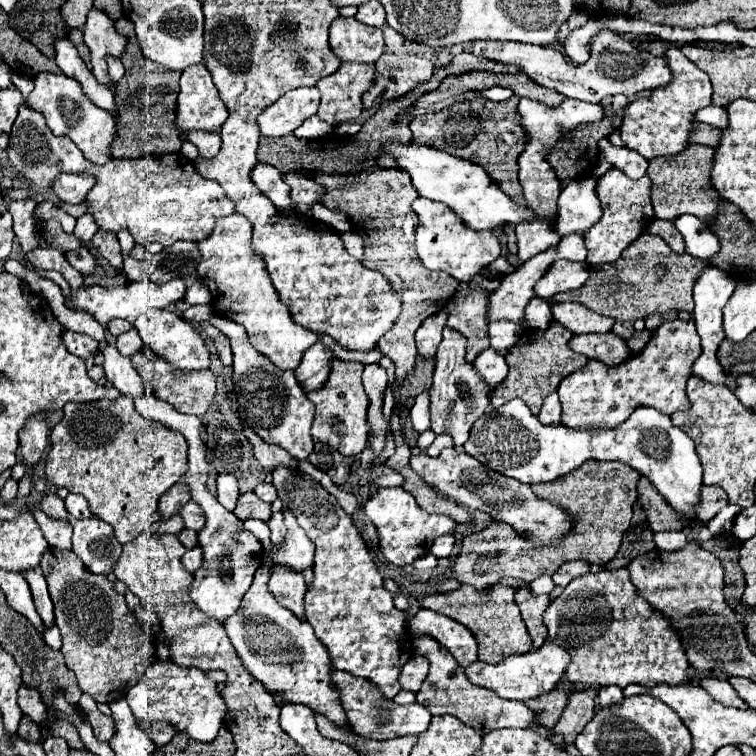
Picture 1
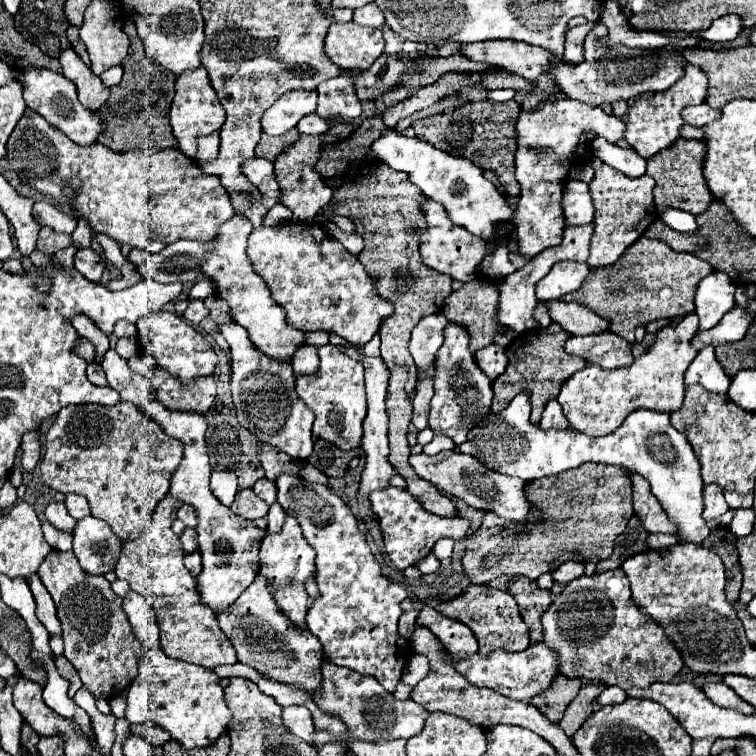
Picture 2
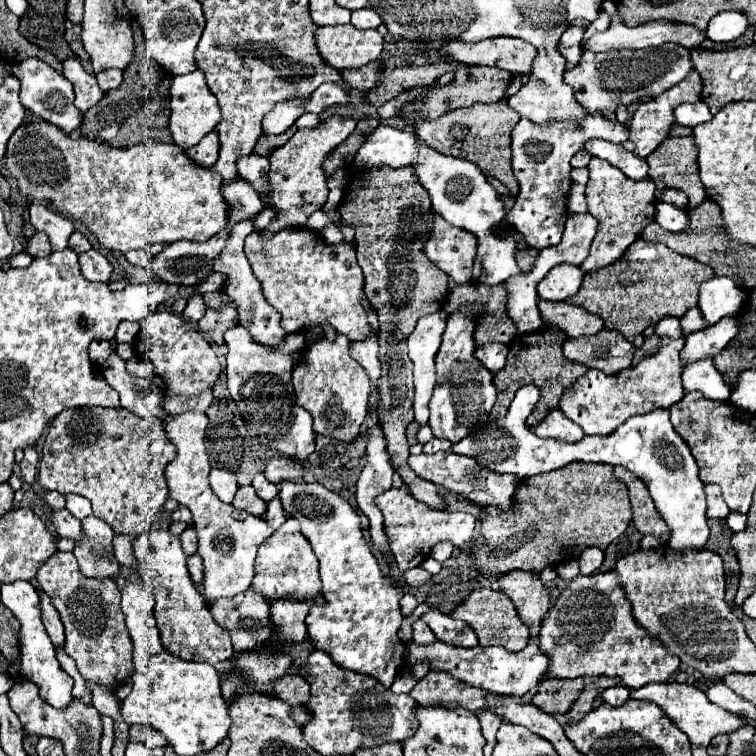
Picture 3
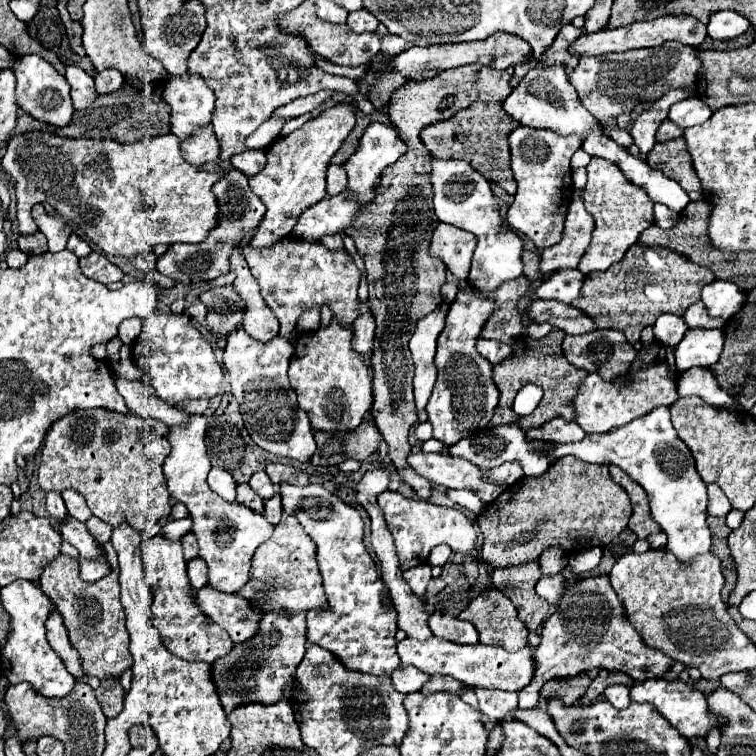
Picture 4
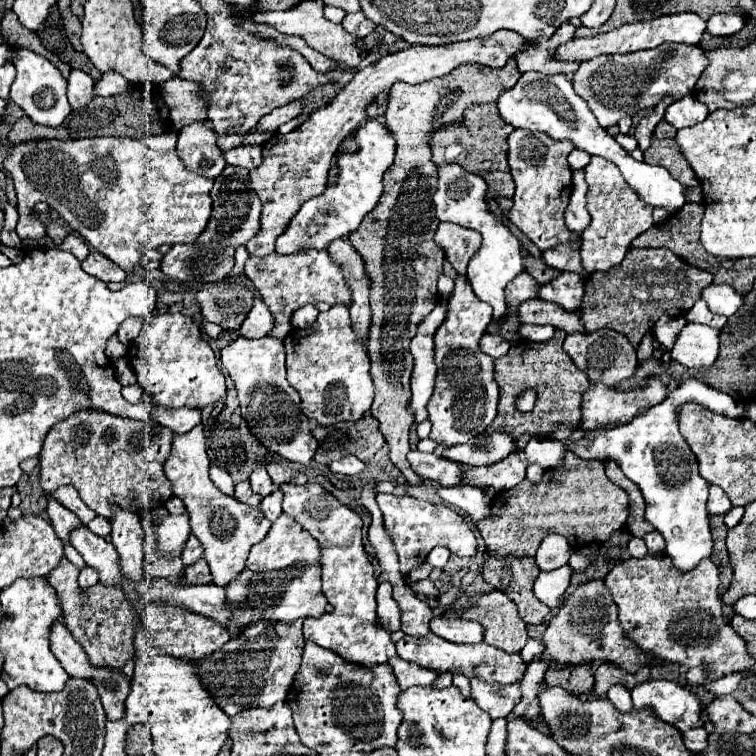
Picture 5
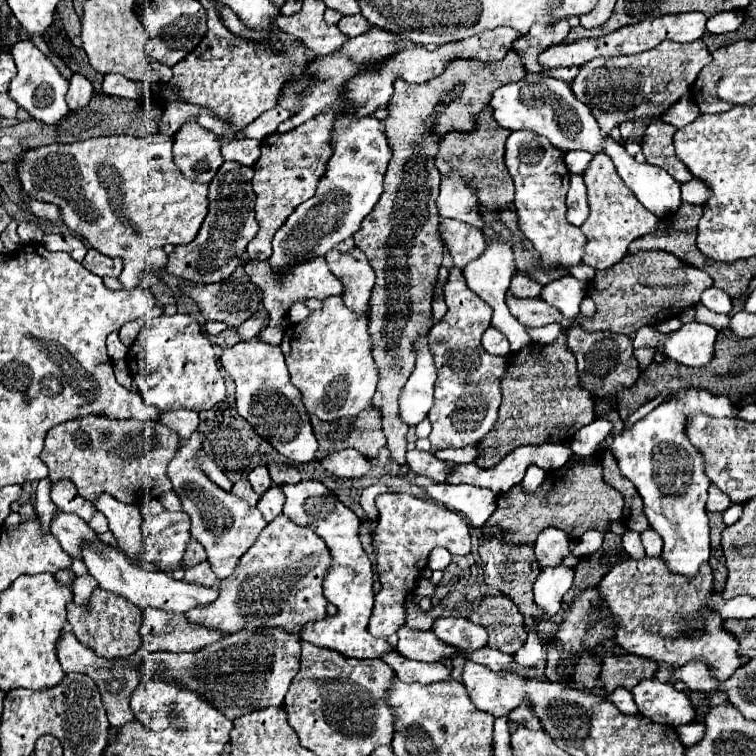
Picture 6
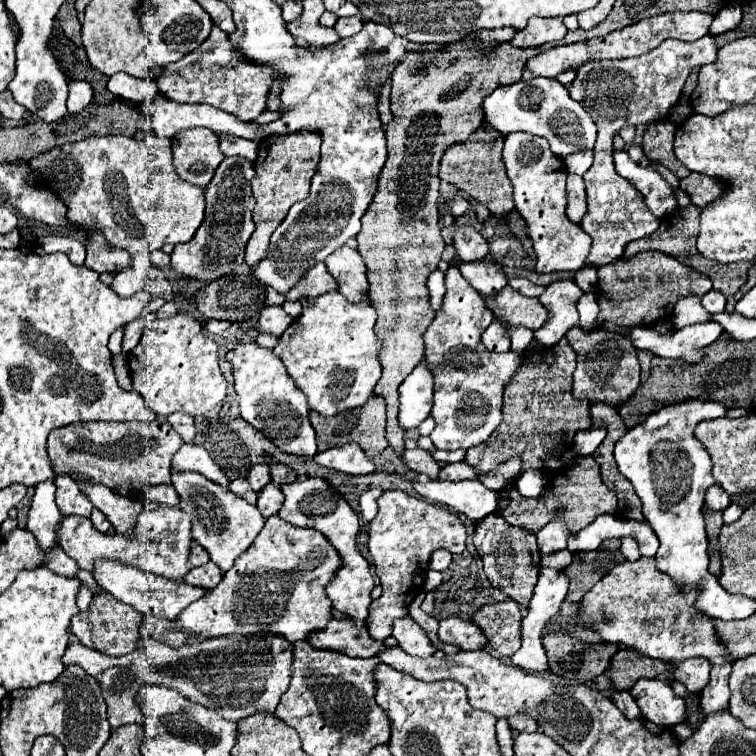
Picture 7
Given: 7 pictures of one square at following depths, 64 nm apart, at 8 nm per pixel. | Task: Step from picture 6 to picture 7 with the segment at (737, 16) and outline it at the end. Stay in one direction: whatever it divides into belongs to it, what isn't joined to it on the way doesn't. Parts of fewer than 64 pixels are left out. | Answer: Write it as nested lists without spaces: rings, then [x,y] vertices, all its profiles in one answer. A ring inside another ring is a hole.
[[[730,2],[728,6],[724,6],[724,8],[716,14],[714,22],[710,24],[710,34],[718,36],[722,34],[722,32],[734,30],[738,24],[740,24],[740,4]]]

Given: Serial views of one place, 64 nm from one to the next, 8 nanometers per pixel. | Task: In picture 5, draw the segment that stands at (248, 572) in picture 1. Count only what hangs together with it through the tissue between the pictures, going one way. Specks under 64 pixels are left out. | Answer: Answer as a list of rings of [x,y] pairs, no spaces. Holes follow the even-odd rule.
[[[196,426],[188,434],[176,434],[172,454],[164,464],[164,472],[166,478],[172,482],[174,496],[178,496],[186,506],[192,534],[200,540],[204,548],[204,560],[208,562],[214,576],[212,582],[218,586],[226,586],[244,570],[248,550],[264,538],[272,524],[258,508],[248,508],[246,504],[220,494],[220,490],[208,478],[208,466],[210,460],[206,454],[206,438],[202,434],[202,426]]]

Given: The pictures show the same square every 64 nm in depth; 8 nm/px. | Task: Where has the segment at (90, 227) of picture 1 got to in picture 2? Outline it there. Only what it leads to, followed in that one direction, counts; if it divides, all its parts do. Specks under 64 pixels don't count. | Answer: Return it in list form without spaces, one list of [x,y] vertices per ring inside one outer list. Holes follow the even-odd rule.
[[[86,220],[78,222],[78,228],[72,232],[72,244],[76,248],[90,248],[90,226]]]

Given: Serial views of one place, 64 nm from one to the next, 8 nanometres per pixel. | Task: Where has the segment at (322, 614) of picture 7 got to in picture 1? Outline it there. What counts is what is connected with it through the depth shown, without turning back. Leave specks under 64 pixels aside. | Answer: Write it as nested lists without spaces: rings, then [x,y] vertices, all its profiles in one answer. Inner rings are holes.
[[[284,512],[284,522],[288,524],[284,540],[278,546],[266,550],[264,560],[270,564],[270,568],[284,566],[302,574],[306,568],[314,566],[314,544],[308,542],[308,536],[298,526],[294,514]]]

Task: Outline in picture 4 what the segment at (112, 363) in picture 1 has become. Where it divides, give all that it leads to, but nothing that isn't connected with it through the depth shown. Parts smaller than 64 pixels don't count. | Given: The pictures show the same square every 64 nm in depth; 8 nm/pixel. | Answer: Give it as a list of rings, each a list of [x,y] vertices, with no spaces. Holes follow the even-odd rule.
[[[114,374],[114,380],[116,380],[116,388],[118,388],[120,396],[124,398],[126,406],[130,410],[134,410],[136,414],[140,414],[144,418],[156,418],[156,420],[164,422],[168,428],[190,422],[192,414],[160,402],[160,398],[156,398],[154,390],[150,386],[146,386],[144,380],[128,382],[128,380],[118,378],[116,374]]]

